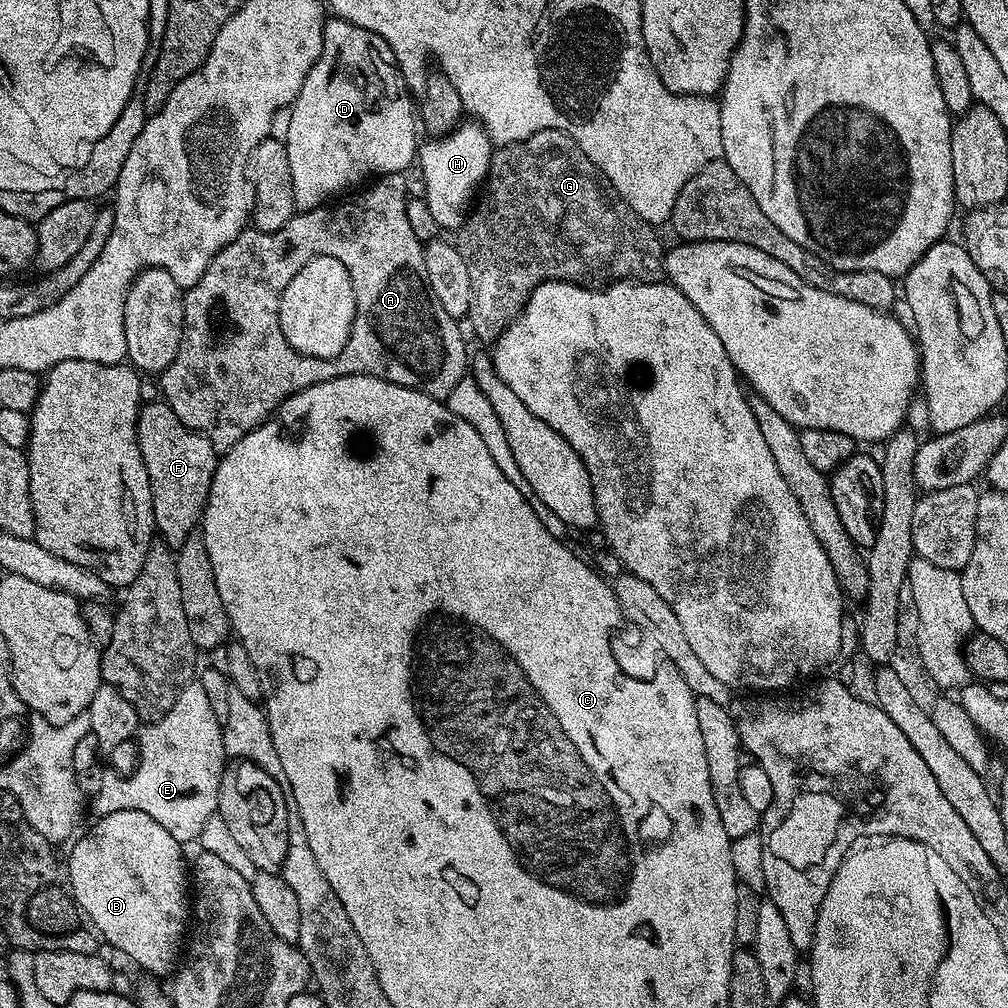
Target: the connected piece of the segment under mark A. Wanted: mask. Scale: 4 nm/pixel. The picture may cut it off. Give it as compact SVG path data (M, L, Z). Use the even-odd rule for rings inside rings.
M400 174L379 177L375 191L370 192L368 196L361 197L355 204L348 201L347 208L335 209L330 206L330 214L322 214L320 216L320 226L324 226L324 232L326 232L324 234L324 250L328 250L330 258L338 258L338 262L342 262L342 266L346 266L346 270L350 270L352 289L356 295L357 302L352 333L350 334L348 343L346 343L345 349L338 354L336 360L319 360L316 357L301 355L297 355L293 358L294 360L287 360L284 357L284 352L287 353L289 351L289 346L283 338L282 330L279 329L279 299L282 298L282 290L286 290L286 286L290 286L290 278L294 278L294 274L298 274L298 270L302 270L302 265L300 264L300 252L296 256L290 256L290 254L284 254L284 250L278 250L278 246L276 246L278 238L274 238L273 232L260 232L253 227L240 232L238 238L234 238L234 242L230 242L225 246L212 259L210 266L206 266L206 270L198 283L185 291L182 342L178 346L178 354L174 358L174 362L170 362L170 366L166 366L166 370L159 373L158 380L160 380L161 390L164 391L164 396L162 396L163 403L168 404L170 410L174 410L174 414L178 414L178 418L186 427L193 428L196 432L201 432L215 446L217 453L223 454L229 452L247 432L263 424L277 408L280 408L282 402L286 402L286 398L290 398L294 394L298 394L318 382L326 382L330 378L353 376L354 374L373 376L374 378L382 378L386 382L394 382L398 386L422 390L422 394L430 394L434 399L442 401L447 401L450 390L454 390L454 386L458 386L458 382L465 379L466 373L470 368L470 352L464 349L464 336L460 333L461 325L454 318L450 318L450 314L446 314L446 310L442 310L442 305L438 302L438 298L434 298L434 294L428 285L424 244L418 238L414 238L414 230L410 230L410 221L406 219L406 206L410 199L410 193L408 193L407 186L404 185L404 179L405 177ZM218 317L221 321L233 323L236 331L233 337L225 341L225 345L220 344L220 348L216 348L216 352L212 352L209 322Z

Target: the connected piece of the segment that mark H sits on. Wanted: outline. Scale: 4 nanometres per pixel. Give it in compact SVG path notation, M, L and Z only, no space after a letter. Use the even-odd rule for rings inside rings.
M461 122L443 138L432 138L418 148L418 168L424 175L422 199L430 206L437 229L459 230L474 204L474 193L488 178L494 141L476 122ZM472 191L473 196L472 196Z

